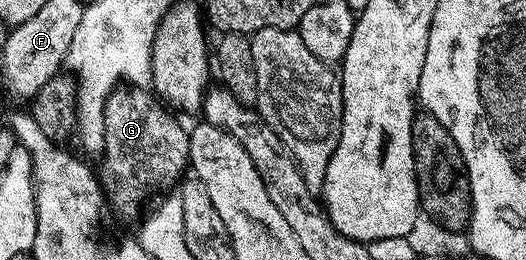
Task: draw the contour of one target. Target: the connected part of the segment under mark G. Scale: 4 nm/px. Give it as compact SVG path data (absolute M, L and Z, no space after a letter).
M136 87L128 91L132 93L120 92L113 92L104 102L104 147L102 150L104 166L98 169L98 180L110 209L113 209L120 217L137 216L136 218L139 218L141 216L140 208L143 207L144 200L155 189L164 189L167 185L172 184L175 186L181 180L185 170L189 168L189 130L183 129L175 121L174 118L176 117L147 88Z

